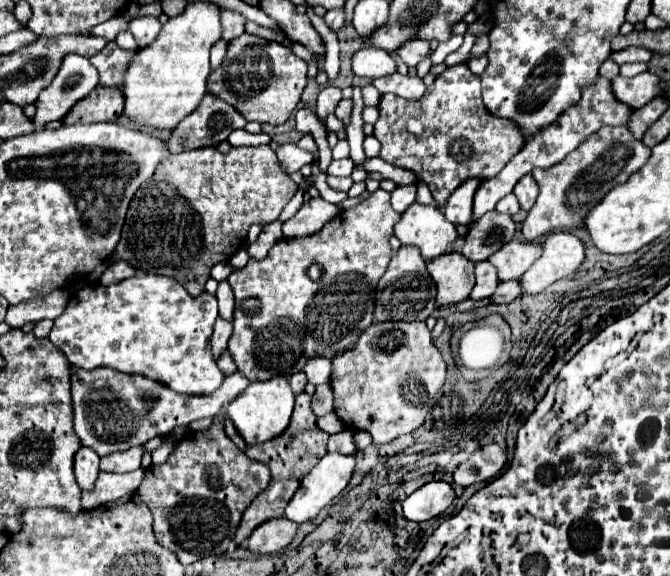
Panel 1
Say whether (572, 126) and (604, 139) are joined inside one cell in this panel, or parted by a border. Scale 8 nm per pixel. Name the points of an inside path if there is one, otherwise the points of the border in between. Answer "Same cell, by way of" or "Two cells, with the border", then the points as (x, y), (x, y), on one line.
Two cells, with the border (537, 168), (552, 168), (555, 164), (561, 162), (567, 154), (576, 150), (585, 138), (597, 133), (597, 130), (600, 130), (602, 127), (626, 126)

